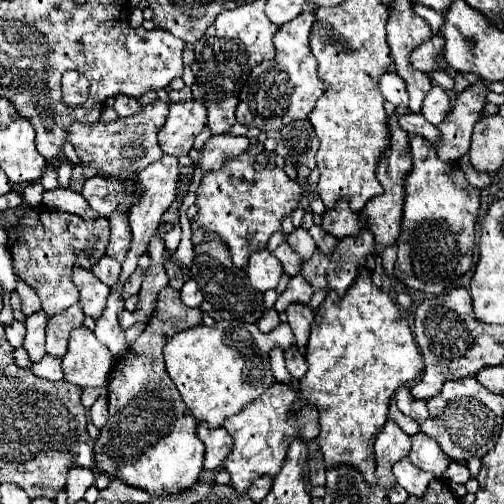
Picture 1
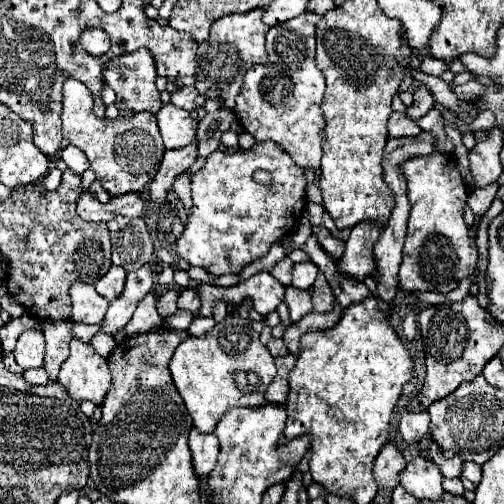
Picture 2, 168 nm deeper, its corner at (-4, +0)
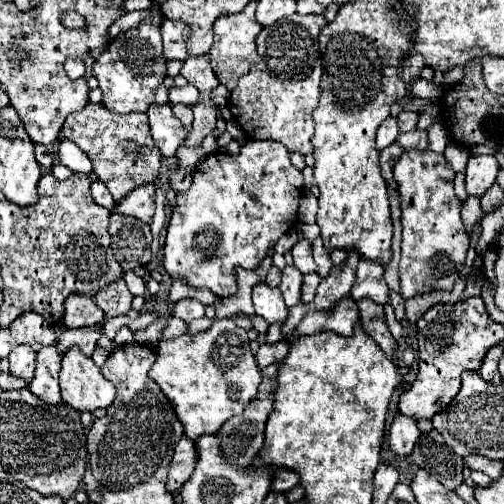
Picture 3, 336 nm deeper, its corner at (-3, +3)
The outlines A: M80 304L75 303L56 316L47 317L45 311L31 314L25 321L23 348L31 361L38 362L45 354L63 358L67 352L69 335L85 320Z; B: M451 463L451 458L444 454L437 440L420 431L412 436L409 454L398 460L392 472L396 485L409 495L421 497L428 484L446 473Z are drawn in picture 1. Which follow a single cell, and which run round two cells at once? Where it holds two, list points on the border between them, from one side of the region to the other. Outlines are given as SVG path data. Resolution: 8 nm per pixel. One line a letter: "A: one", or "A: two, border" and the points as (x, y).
A: two, border (49, 317), (45, 329), (46, 353)
B: two, border (406, 458), (420, 469), (431, 471), (437, 477)

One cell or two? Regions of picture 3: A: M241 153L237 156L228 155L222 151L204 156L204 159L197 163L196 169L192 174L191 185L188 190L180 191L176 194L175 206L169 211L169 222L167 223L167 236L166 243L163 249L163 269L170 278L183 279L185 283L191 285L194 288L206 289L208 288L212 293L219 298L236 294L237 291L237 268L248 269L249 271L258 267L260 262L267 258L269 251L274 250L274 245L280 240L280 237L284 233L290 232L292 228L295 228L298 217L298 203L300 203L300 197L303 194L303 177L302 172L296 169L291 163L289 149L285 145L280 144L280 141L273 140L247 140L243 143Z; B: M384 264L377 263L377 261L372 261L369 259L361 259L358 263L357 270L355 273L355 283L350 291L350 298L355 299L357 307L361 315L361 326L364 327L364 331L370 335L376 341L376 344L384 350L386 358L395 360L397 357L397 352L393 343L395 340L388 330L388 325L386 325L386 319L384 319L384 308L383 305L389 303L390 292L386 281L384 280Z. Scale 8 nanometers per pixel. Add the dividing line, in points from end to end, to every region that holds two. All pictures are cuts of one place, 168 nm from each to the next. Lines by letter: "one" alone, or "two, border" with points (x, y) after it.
A: one
B: two, border (355, 300), (367, 297), (382, 306)

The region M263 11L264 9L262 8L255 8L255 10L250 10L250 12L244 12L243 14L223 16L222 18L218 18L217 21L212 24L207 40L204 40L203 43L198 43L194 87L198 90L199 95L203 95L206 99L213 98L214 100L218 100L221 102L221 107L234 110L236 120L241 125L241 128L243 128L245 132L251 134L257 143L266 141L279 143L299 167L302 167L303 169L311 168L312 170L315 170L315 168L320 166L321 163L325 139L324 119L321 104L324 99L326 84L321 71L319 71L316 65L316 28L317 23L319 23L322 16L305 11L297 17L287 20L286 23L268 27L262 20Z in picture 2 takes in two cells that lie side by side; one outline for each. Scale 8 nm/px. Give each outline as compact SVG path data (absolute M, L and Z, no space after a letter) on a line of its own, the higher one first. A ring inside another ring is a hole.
M255 8L243 14L223 16L212 24L209 37L198 43L196 53L194 87L199 95L218 100L226 109L235 109L247 69L253 65L267 64L266 35L269 27L263 23L263 11L262 8Z
M305 11L286 23L269 27L267 64L247 69L234 109L241 128L257 143L279 143L299 167L312 170L320 166L325 139L321 104L326 84L316 65L316 28L321 17Z

